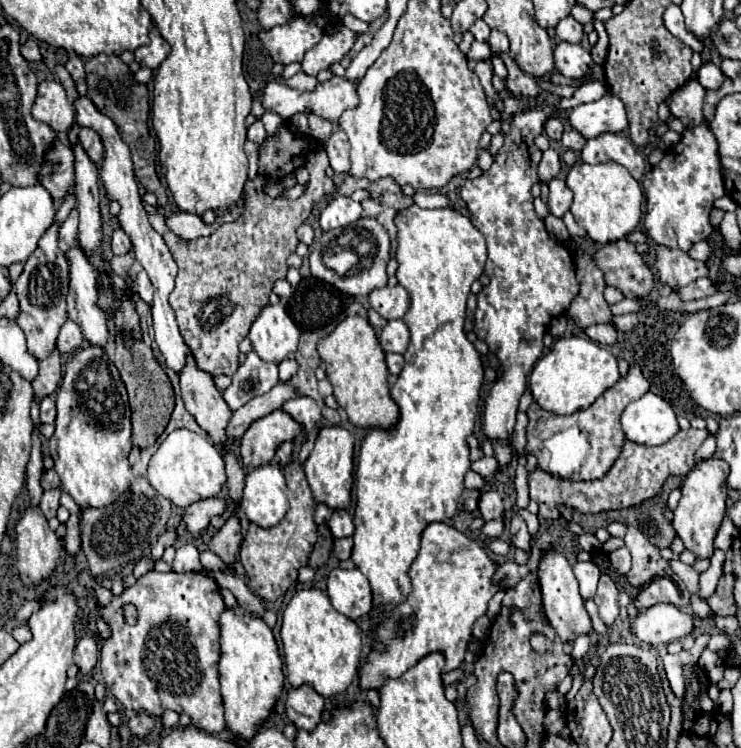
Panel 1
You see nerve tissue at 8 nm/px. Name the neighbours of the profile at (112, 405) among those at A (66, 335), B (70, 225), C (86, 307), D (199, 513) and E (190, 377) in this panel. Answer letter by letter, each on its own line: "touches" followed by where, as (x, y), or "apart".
A: touches (78, 348)
B: apart
C: touches (96, 345)
D: apart
E: apart

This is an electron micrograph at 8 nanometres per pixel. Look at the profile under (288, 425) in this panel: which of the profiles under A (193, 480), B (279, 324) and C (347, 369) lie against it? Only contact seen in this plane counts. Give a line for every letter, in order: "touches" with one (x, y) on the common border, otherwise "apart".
A: apart
B: apart
C: apart

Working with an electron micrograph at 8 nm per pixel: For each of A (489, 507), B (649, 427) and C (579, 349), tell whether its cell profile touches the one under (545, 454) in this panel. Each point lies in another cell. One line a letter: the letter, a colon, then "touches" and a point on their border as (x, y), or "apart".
A: apart
B: touches (623, 411)
C: touches (580, 408)

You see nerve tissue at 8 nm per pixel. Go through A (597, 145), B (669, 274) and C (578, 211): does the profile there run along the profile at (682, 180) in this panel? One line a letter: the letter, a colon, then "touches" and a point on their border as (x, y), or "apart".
A: touches (644, 174)
B: touches (672, 248)
C: touches (643, 203)

